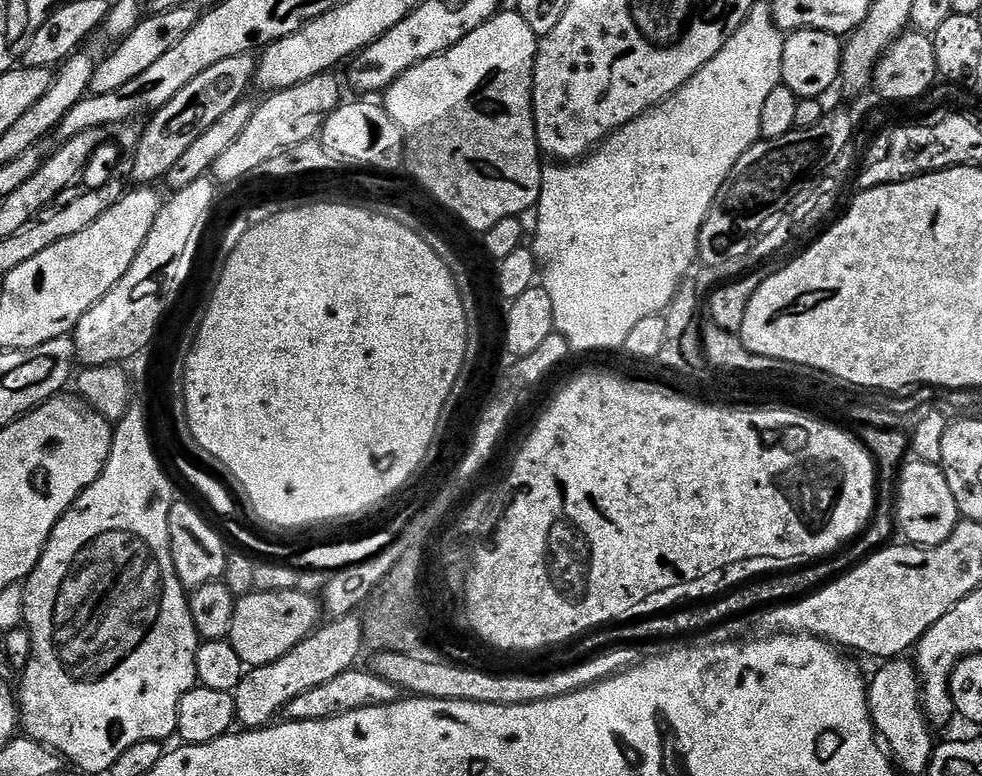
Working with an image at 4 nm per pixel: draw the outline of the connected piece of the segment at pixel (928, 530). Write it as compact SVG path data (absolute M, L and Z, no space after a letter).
M915 458L909 459L900 469L896 498L894 512L898 517L899 531L900 528L904 531L903 539L913 546L933 548L946 542L950 534L954 534L957 524L962 519L954 502L954 494L950 494L950 486L946 486L944 471L939 464L927 464Z

